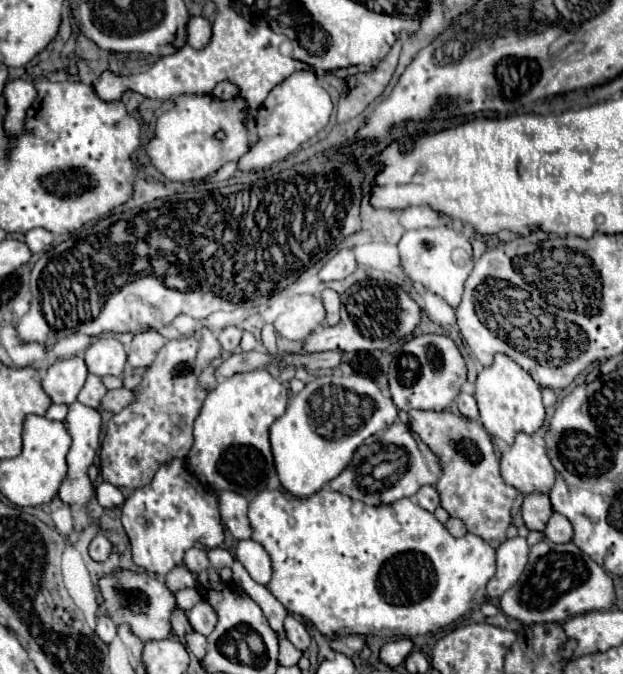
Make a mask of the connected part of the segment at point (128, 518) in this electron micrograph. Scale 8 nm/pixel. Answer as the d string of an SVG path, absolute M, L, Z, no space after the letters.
M174 459L162 465L148 487L136 489L124 501L122 525L130 537L134 563L154 575L166 575L176 565L180 565L184 559L184 551L188 551L194 543L202 543L206 549L214 549L224 543L224 523L220 519L220 507L218 507L216 493L208 485L202 485L194 475L190 475L188 469L184 467L184 461L180 459Z

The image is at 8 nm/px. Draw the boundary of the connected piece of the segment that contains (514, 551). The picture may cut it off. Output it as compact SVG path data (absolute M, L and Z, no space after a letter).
M524 537L506 539L498 547L498 551L496 551L498 571L486 585L486 599L488 601L498 599L506 589L510 589L516 583L516 579L520 577L526 561L528 561L528 551L530 551L530 547Z

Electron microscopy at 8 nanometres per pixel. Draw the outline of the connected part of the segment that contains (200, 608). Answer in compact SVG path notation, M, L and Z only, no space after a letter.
M204 599L200 603L196 603L186 615L188 615L188 621L190 621L190 625L192 625L192 629L196 633L210 635L214 631L214 627L216 627L216 611Z

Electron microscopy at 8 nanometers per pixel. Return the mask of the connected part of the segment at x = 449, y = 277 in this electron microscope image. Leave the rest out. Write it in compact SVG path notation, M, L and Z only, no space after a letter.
M450 227L412 229L406 231L398 241L398 253L400 253L400 267L410 281L420 281L428 293L440 295L454 309L458 307L464 281L474 265L470 241L462 233Z

